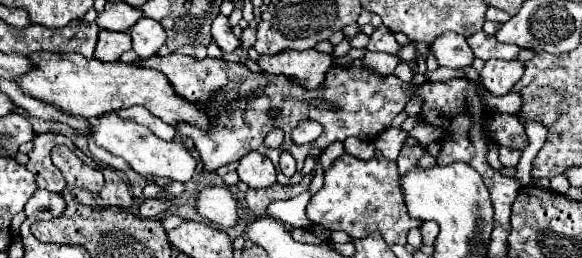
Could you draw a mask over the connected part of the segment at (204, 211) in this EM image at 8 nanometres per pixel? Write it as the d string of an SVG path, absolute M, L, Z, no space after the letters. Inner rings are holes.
M209 187L209 189L201 191L197 195L195 207L197 207L199 215L217 223L217 227L223 231L233 227L235 221L239 219L233 193L227 191L225 187Z

